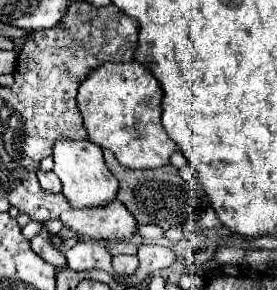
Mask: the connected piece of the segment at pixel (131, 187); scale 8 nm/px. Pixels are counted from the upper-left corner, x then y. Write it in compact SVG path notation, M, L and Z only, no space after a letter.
M103 150L103 156L107 168L119 180L117 200L125 204L125 208L135 216L139 224L157 224L159 228L169 230L183 224L197 224L205 216L209 200L193 198L189 184L179 176L177 168L167 164L155 170L129 170L121 166L109 150Z

